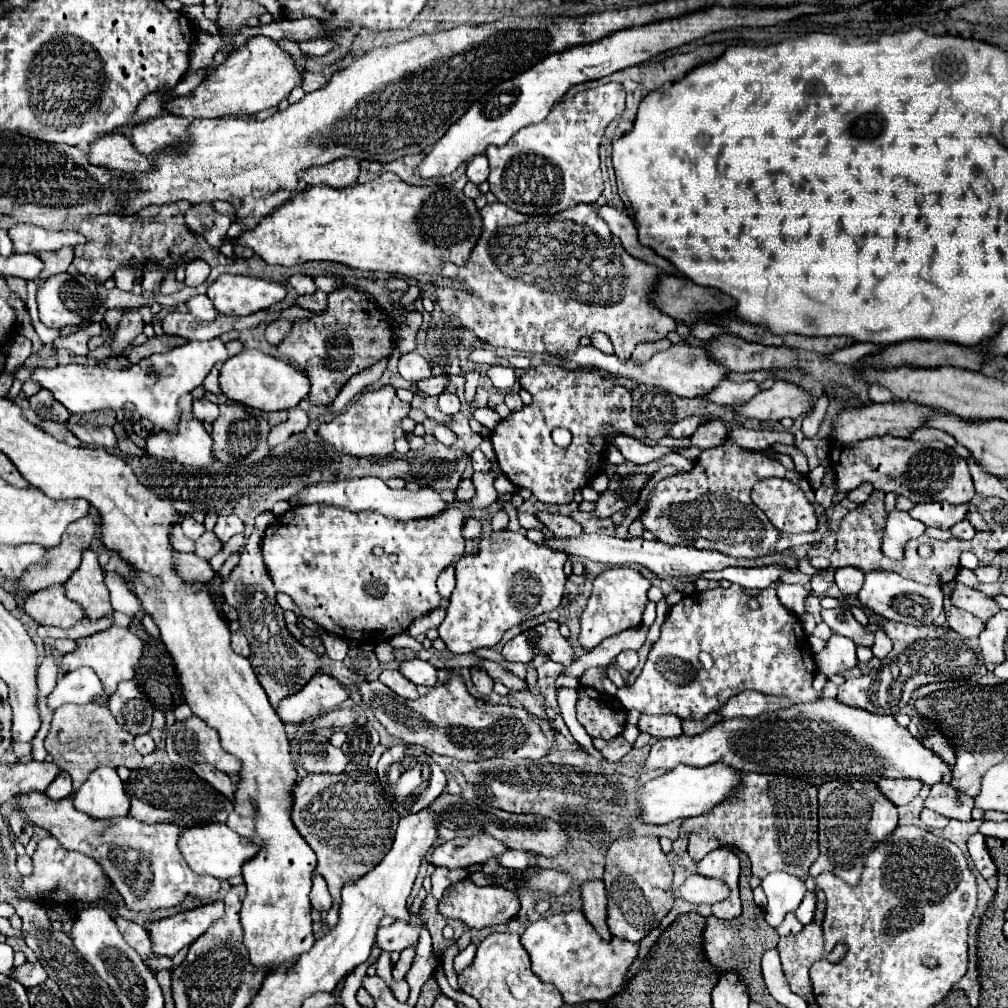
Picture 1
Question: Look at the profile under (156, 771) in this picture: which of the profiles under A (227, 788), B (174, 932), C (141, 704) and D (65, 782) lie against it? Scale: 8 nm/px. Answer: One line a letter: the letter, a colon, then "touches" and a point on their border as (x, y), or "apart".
A: touches (211, 785)
B: apart
C: apart
D: apart

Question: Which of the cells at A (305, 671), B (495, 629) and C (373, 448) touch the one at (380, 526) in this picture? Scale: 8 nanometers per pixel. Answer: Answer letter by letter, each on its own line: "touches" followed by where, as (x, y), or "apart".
A: touches (264, 563)
B: touches (459, 557)
C: apart

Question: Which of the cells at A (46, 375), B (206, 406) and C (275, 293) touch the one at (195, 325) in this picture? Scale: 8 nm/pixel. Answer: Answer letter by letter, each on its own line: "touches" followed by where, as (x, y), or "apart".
A: touches (203, 340)
B: apart
C: touches (242, 315)

